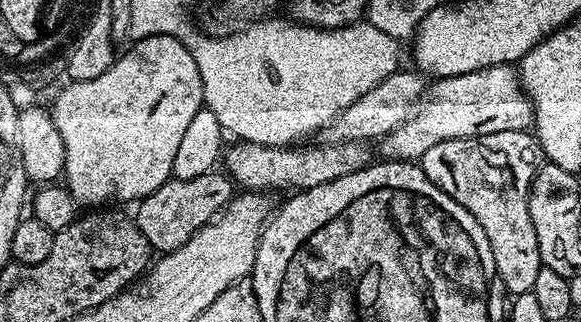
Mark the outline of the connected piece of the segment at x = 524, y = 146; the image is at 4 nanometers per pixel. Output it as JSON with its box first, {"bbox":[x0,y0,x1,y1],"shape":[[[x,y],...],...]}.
{"bbox":[421,130,544,296],"shape":[[[506,130],[477,138],[441,140],[421,159],[428,180],[457,200],[481,224],[493,252],[497,276],[511,296],[531,293],[533,284],[537,284],[537,272],[544,265],[527,203],[527,188],[537,165],[535,154],[537,158],[537,142],[527,130]]]}

